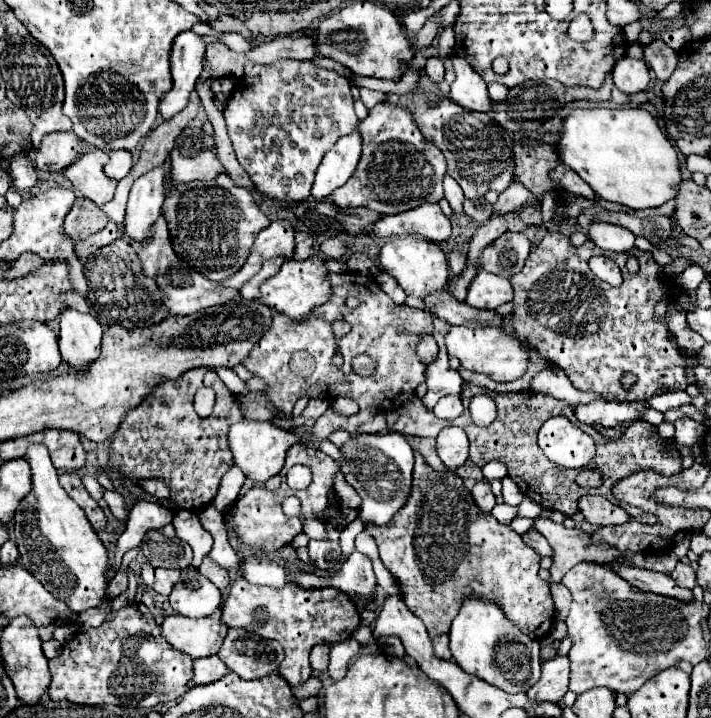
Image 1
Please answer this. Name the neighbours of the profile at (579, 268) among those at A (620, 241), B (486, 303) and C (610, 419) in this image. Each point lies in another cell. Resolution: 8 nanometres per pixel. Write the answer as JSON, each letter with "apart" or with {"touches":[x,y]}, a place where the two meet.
{"A":{"touches":[609,250]},"B":{"touches":[513,289]},"C":{"touches":[620,400]}}

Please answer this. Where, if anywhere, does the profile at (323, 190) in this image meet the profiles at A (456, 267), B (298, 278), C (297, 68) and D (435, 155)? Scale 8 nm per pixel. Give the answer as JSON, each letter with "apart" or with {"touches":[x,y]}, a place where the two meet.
{"A":"apart","B":"apart","C":{"touches":[322,159]},"D":{"touches":[356,164]}}

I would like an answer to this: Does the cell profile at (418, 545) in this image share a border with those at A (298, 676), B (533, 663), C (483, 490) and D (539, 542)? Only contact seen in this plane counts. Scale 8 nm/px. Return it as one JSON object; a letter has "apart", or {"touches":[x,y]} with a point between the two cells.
{"A":"apart","B":{"touches":[499,608]},"C":{"touches":[475,503]},"D":{"touches":[530,547]}}

